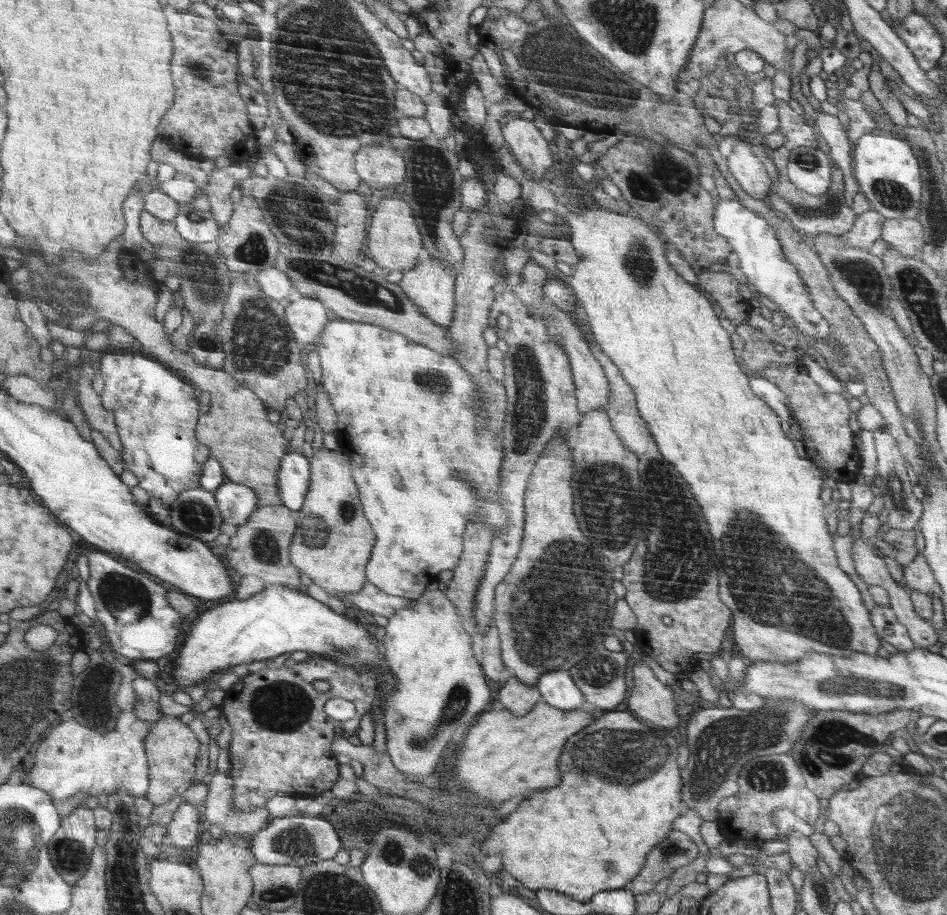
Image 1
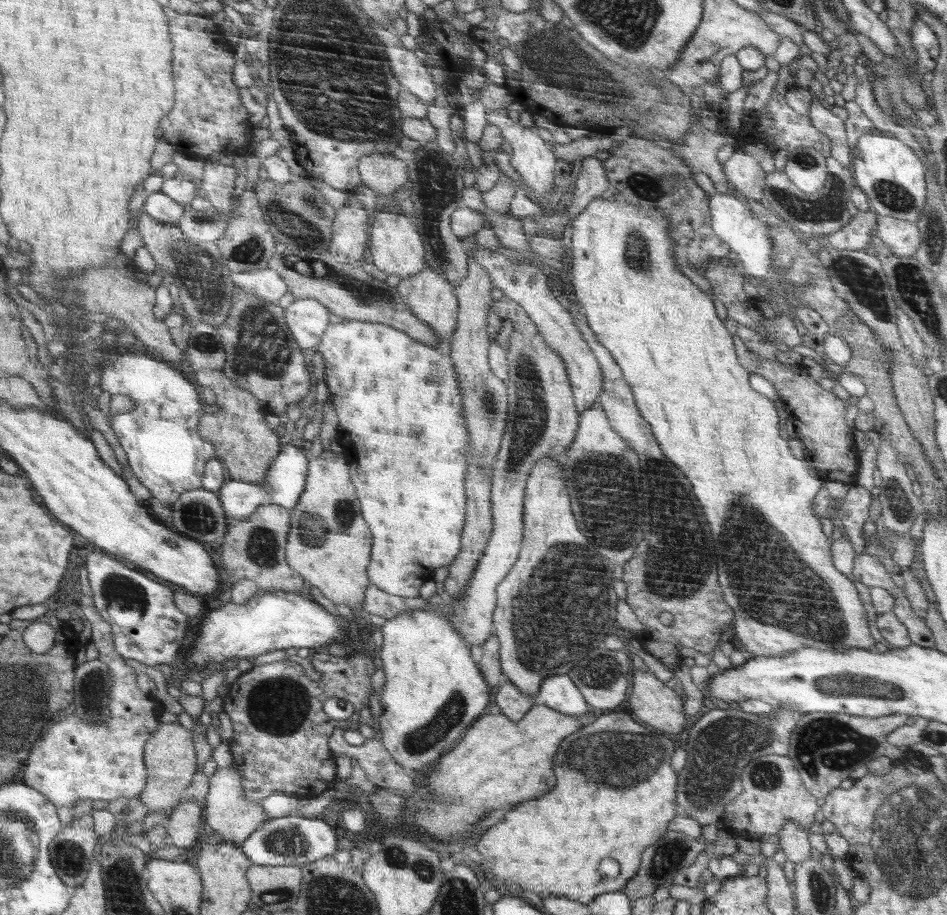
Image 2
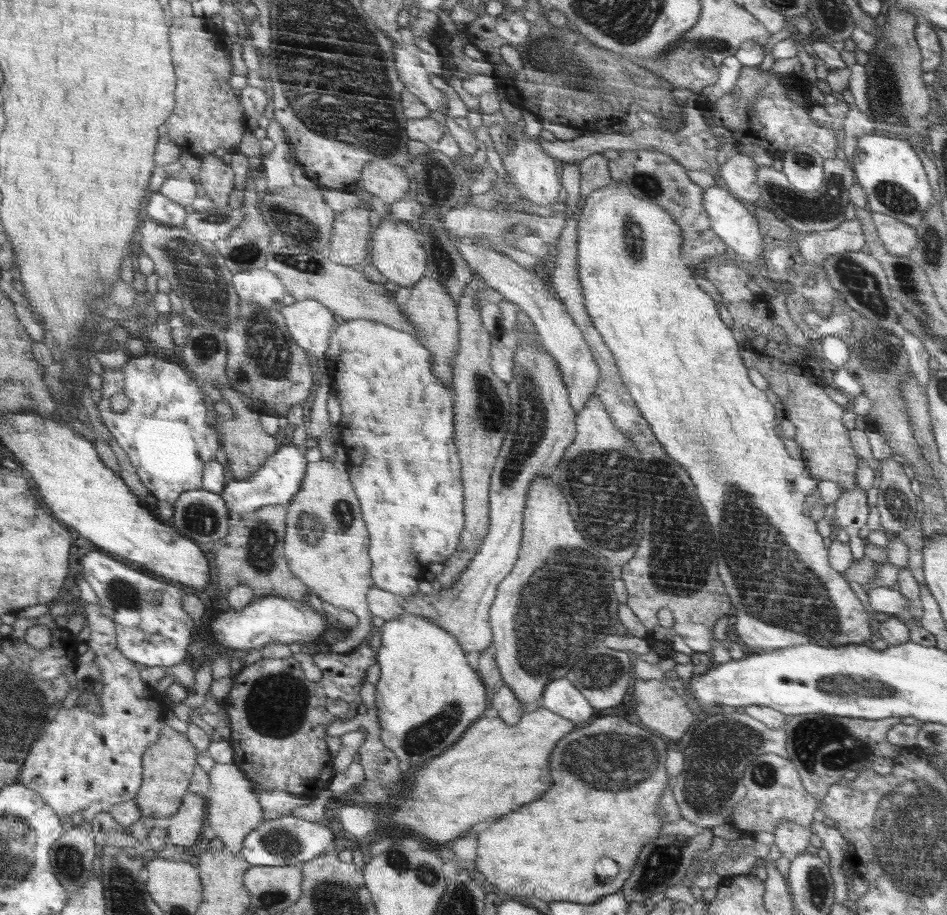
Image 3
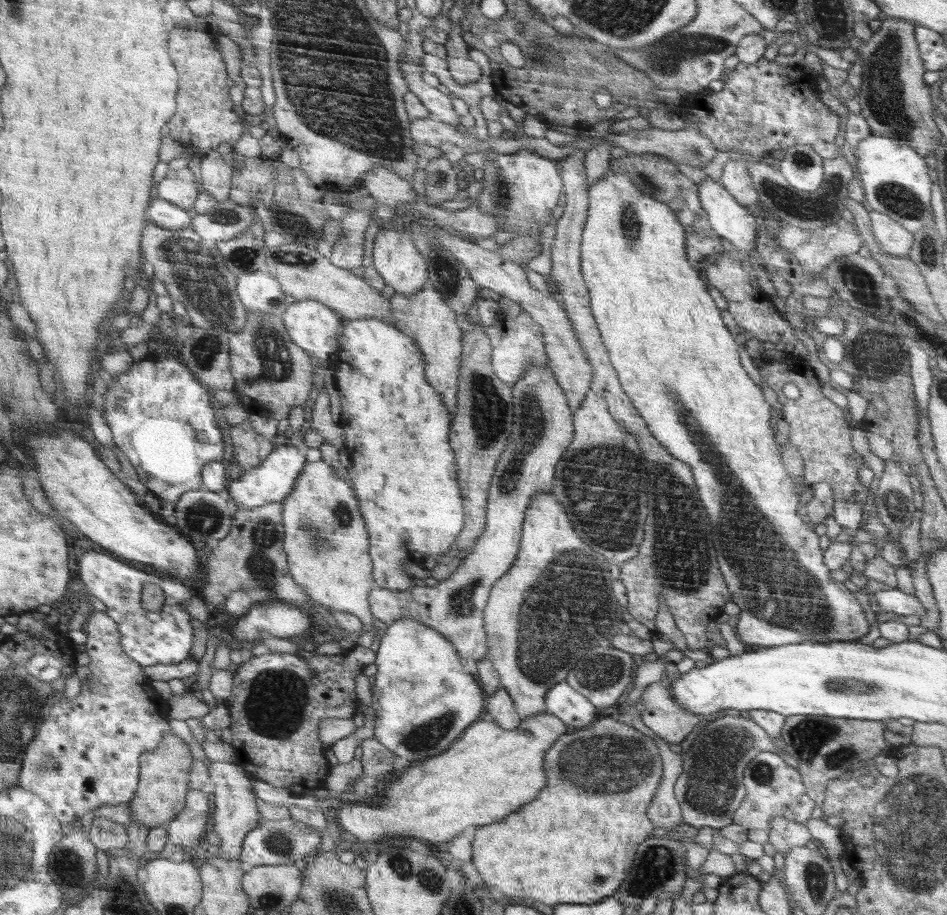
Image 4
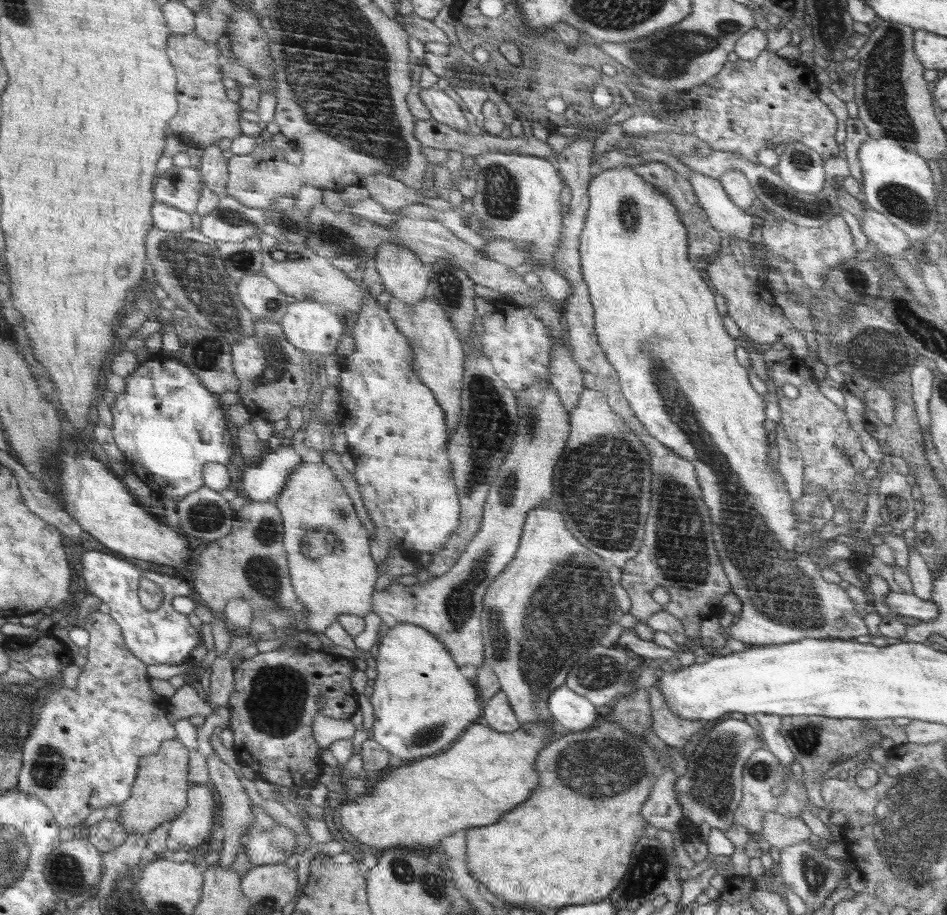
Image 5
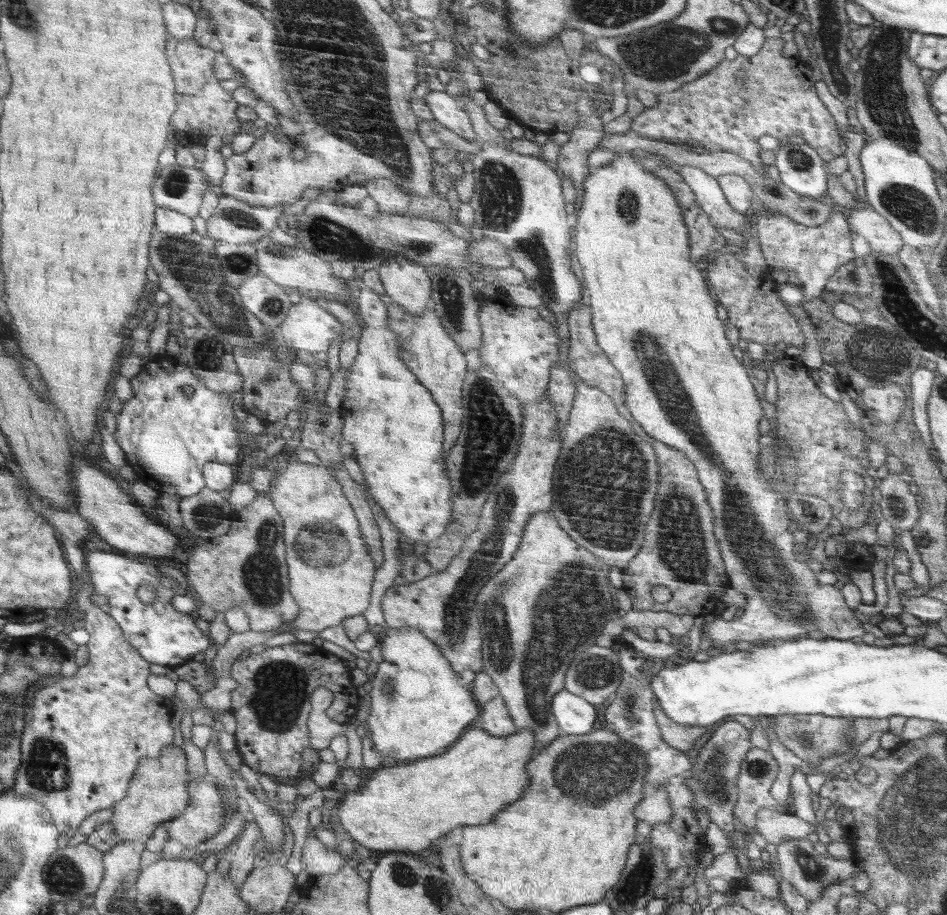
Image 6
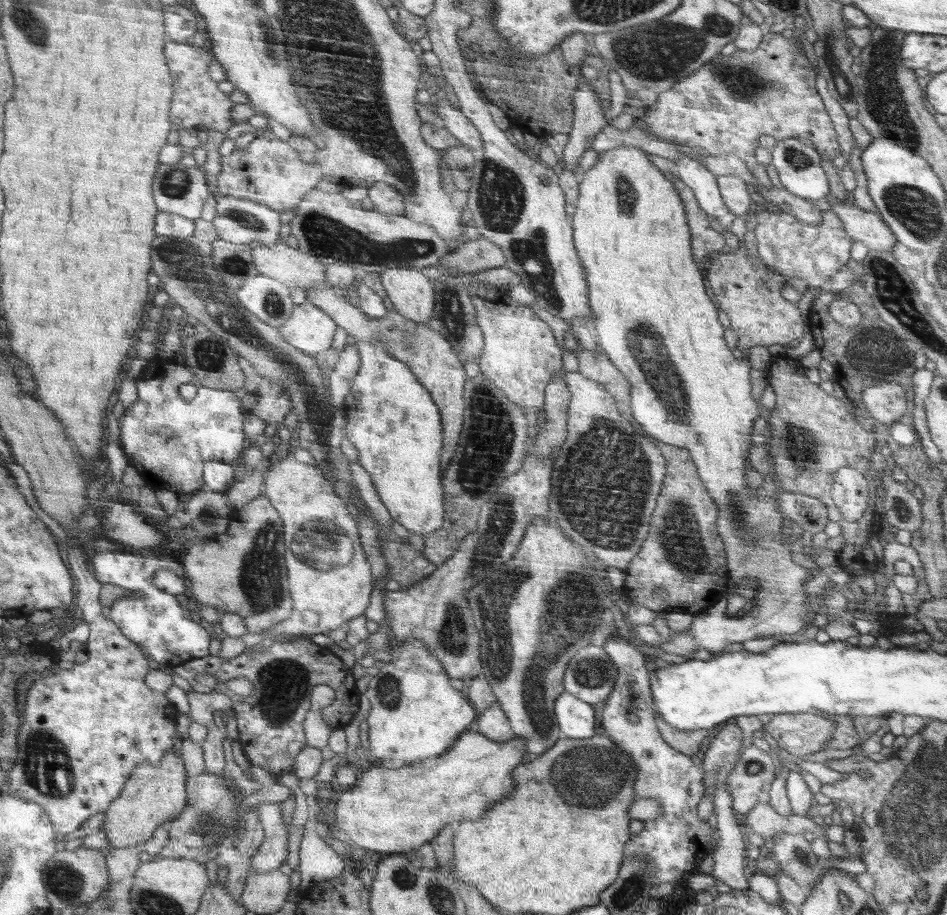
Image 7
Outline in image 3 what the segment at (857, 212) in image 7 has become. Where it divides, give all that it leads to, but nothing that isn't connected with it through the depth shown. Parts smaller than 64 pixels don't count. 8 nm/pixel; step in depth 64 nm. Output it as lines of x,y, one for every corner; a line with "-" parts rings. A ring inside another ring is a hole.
872,212
872,220
885,249
895,255
908,255
917,243
917,230
891,216

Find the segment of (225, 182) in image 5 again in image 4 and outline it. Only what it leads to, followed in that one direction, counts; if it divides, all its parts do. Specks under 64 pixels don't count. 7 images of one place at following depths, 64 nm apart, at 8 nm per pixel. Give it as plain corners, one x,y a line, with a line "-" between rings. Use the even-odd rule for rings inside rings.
217,148
203,155
202,187
218,197
222,204
231,199
234,177
235,170
224,161

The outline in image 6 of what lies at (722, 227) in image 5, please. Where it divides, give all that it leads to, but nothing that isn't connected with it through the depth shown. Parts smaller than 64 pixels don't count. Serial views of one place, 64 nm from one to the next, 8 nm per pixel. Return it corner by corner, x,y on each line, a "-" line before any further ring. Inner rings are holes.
682,165
679,173
694,191
700,208
707,213
713,225
745,234
744,224
747,217
752,217
752,213
745,214
737,211
727,201
716,178
695,166

